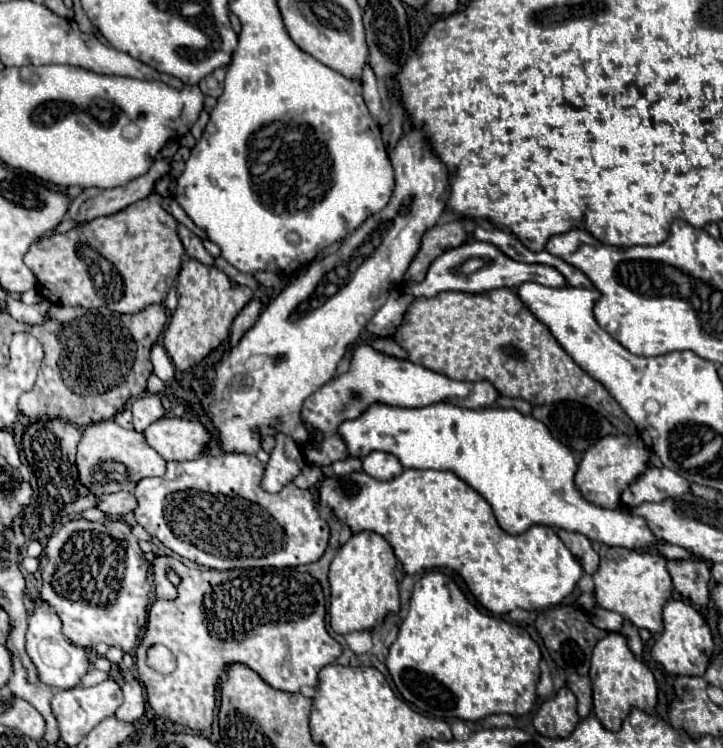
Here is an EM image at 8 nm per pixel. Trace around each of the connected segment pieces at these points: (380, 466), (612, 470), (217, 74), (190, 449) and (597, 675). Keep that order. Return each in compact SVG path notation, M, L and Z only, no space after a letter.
M371 452L363 458L363 470L375 480L393 480L403 472L403 466L393 454Z
M605 436L585 452L575 474L575 484L589 502L603 508L617 508L619 496L625 490L625 486L649 468L649 454L649 448L639 436Z
M217 68L213 74L205 76L205 78L199 82L201 92L207 94L207 96L219 98L221 92L223 92L223 78L225 78L225 68Z
M163 416L143 434L165 460L197 460L211 442L211 432L201 422L177 416Z
M611 632L595 644L589 676L593 682L593 712L611 732L621 728L621 722L631 708L651 712L657 704L657 684L651 670L633 656L627 640L619 632Z

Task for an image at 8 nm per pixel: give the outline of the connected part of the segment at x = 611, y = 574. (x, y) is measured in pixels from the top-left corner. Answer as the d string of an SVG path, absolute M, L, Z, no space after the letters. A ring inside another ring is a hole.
M593 542L593 548L601 558L599 570L593 574L597 604L601 604L605 610L621 614L623 618L629 618L637 628L661 632L663 630L661 608L671 598L671 592L673 592L671 576L665 568L667 560L657 552L649 552L649 550L635 552L625 548L611 548L601 542Z

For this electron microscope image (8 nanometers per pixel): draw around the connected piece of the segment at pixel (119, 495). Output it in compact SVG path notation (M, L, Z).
M115 492L115 494L99 496L99 498L101 498L99 508L111 518L119 518L135 510L135 496L131 492Z

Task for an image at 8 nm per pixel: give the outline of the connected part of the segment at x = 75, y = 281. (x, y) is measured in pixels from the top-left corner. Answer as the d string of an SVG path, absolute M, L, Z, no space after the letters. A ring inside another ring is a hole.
M151 194L113 216L95 218L85 226L69 230L67 234L51 234L49 238L35 242L25 254L25 264L39 280L39 294L53 304L81 308L105 306L119 314L135 314L149 304L161 304L167 298L167 292L181 270L183 254L185 250L177 236L177 220L161 208L161 196Z

